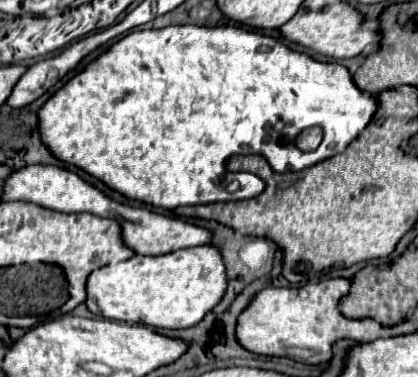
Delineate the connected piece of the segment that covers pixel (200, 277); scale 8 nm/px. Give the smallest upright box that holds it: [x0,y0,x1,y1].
[87,245,229,329]

